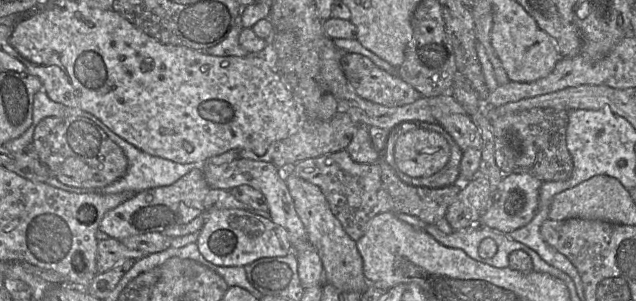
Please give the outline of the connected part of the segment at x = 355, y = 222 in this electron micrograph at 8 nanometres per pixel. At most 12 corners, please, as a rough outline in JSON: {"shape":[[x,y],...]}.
{"shape":[[346,150],[287,170],[320,188],[354,241],[394,213],[379,165]]}

